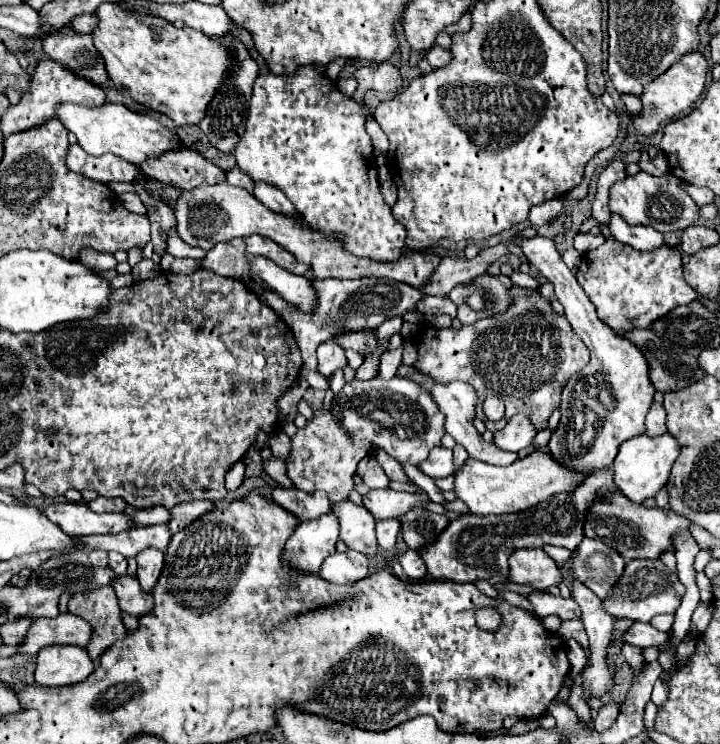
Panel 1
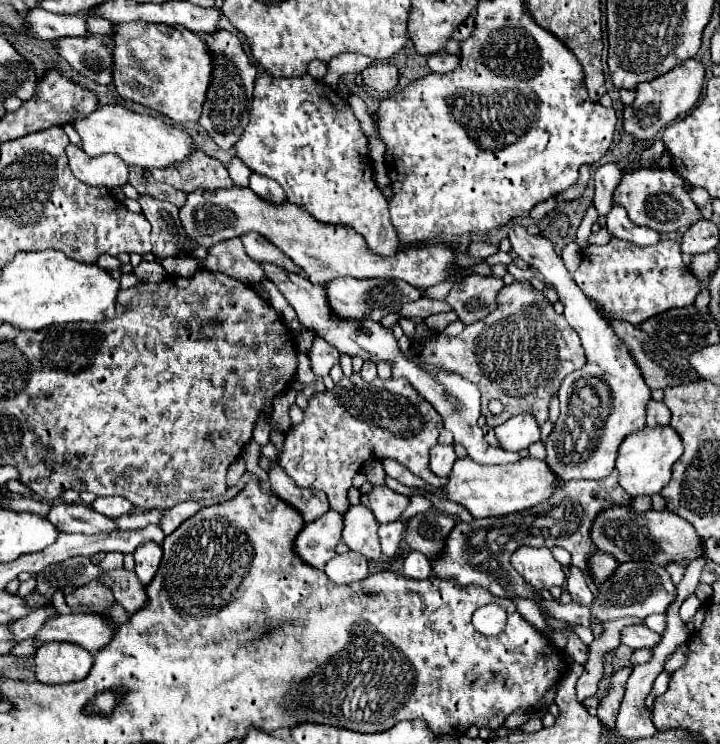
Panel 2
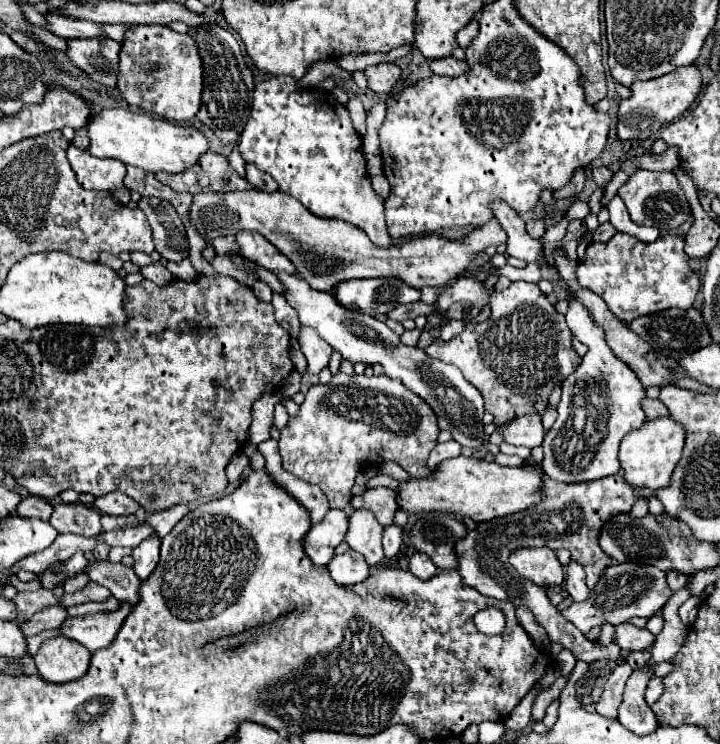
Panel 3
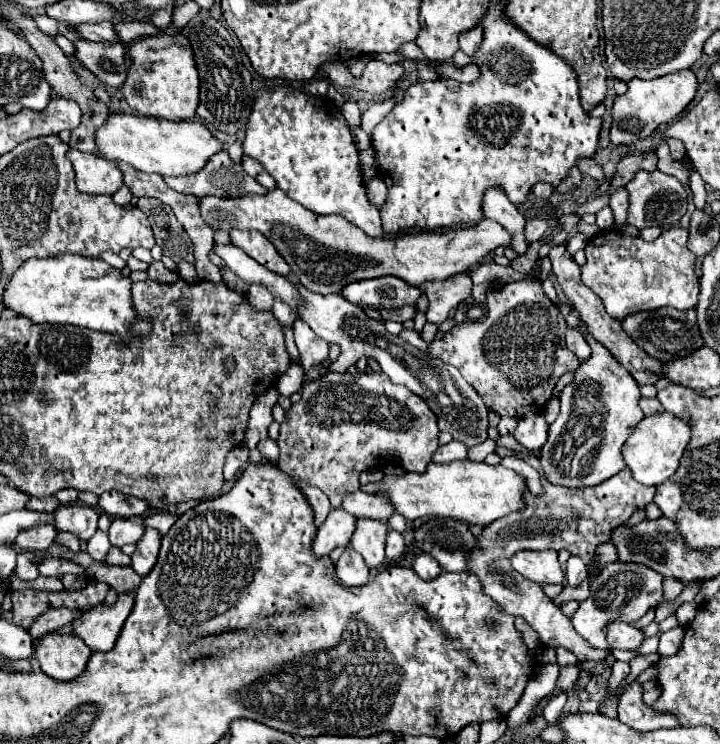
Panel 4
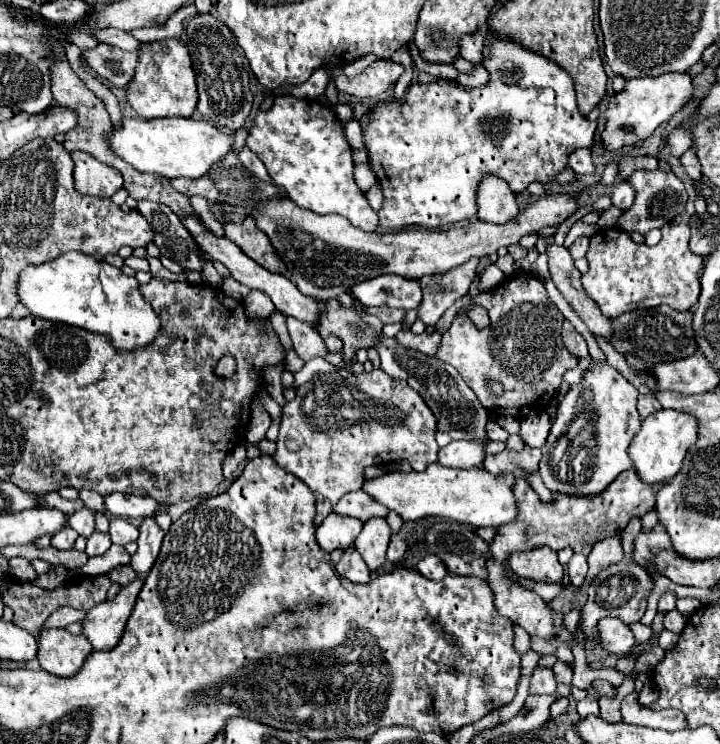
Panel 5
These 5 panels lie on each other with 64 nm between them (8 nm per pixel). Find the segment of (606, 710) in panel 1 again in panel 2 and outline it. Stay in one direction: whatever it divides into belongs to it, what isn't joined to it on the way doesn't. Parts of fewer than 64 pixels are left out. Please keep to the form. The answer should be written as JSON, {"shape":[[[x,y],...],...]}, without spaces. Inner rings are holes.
{"shape":[[[630,666],[616,670],[614,676],[612,676],[608,694],[606,694],[606,696],[600,700],[600,704],[598,704],[598,718],[600,718],[604,724],[608,724],[608,726],[612,726],[612,724],[616,722],[618,708],[620,708],[620,702],[622,702],[622,696],[624,696],[624,684],[626,684],[630,672],[632,672]]]}

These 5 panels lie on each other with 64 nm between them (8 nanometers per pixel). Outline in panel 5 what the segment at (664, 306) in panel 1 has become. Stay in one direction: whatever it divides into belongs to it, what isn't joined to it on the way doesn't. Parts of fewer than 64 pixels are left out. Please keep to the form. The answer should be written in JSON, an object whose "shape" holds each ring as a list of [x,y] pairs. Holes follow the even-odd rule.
{"shape":[[[666,224],[662,228],[662,240],[656,244],[656,248],[634,244],[630,234],[618,228],[598,230],[590,238],[590,248],[586,254],[588,272],[582,276],[582,286],[586,294],[596,300],[606,318],[616,318],[630,310],[652,308],[660,304],[666,304],[674,310],[690,310],[696,306],[700,296],[700,272],[704,268],[704,258],[690,250],[688,240],[688,224]]]}

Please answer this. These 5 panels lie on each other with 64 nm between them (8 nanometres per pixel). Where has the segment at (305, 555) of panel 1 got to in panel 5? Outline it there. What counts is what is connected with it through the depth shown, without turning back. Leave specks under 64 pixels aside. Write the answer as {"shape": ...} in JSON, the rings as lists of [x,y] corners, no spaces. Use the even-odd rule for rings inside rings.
{"shape":[[[330,514],[324,524],[320,524],[320,528],[316,530],[316,540],[320,544],[320,548],[332,552],[336,548],[344,550],[348,546],[354,544],[356,536],[362,532],[362,522],[356,518],[348,518],[348,516],[340,516],[340,514]]]}

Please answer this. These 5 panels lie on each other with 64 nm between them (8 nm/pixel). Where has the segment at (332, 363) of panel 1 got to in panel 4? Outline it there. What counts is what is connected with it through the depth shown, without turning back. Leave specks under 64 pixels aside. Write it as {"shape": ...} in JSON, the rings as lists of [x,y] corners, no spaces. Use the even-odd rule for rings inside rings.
{"shape":[[[300,318],[294,320],[292,332],[294,332],[294,340],[296,340],[296,346],[298,346],[300,362],[302,362],[304,370],[308,370],[314,364],[320,364],[328,358],[328,342],[320,340],[320,336],[316,336],[308,328],[308,324],[304,324],[304,320],[300,320]]]}

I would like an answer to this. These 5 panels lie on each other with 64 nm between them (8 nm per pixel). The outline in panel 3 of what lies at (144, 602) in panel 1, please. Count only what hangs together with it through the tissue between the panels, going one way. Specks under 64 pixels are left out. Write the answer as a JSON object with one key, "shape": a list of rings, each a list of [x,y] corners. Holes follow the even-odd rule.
{"shape":[[[92,560],[92,562],[88,562],[86,574],[92,582],[104,584],[112,592],[112,596],[118,598],[120,602],[136,604],[140,578],[134,574],[132,568],[126,568],[122,564],[110,562],[110,560],[106,560],[106,562]]]}

